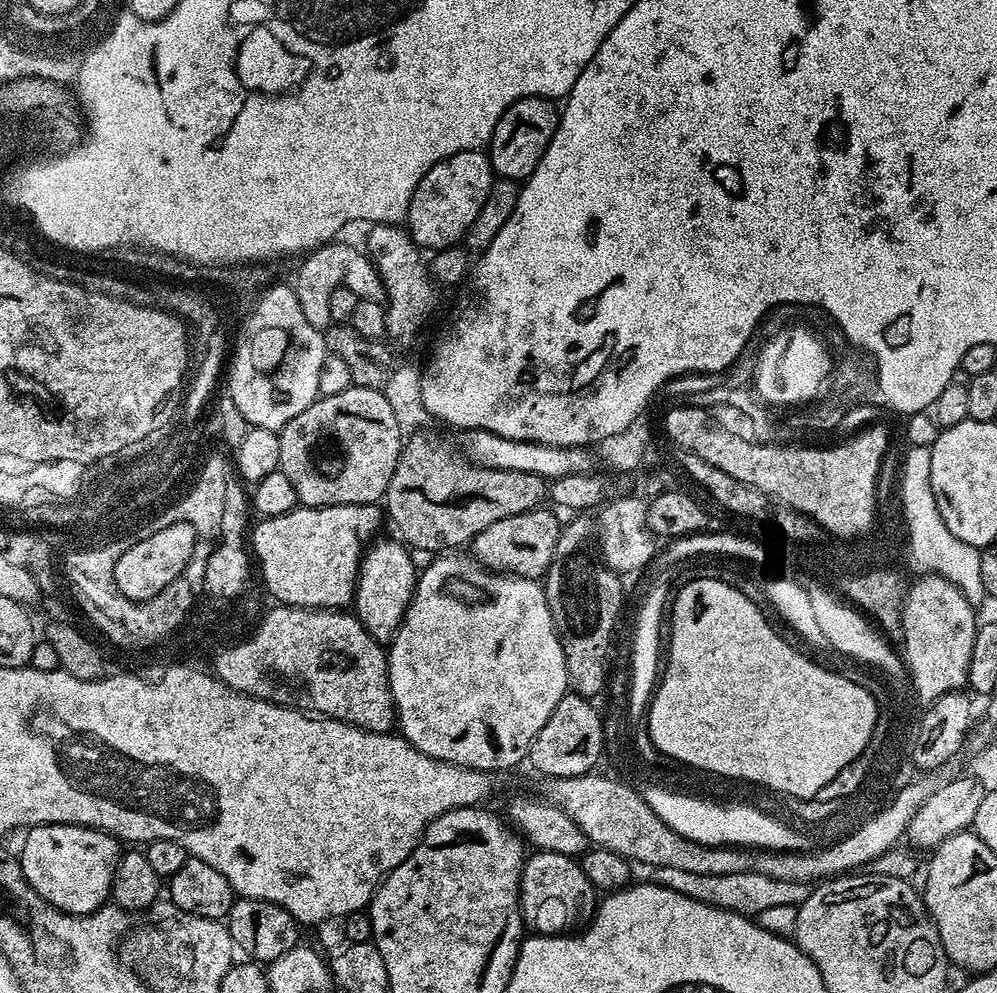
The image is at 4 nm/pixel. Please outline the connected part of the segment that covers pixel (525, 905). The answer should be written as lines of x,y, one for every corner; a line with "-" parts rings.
536,850
525,859
520,875
520,915
533,933
541,936
571,933
587,925
596,915
597,907
598,890
573,857

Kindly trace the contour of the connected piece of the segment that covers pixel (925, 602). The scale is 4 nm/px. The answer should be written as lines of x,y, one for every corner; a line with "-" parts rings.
924,574
907,585
901,614
902,659
921,705
927,706
948,692
959,692
968,683
970,650
978,627
977,609
946,578

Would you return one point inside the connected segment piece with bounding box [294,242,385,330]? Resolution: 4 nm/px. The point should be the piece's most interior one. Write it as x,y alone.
325,268

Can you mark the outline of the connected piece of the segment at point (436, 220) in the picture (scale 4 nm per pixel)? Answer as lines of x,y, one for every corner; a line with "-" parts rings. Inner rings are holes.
483,151
459,152
439,160
422,182
418,182
410,198
406,231
413,242
424,250
459,245
470,230
470,222
478,218
478,210
482,210
482,202
486,202
486,194
490,194
493,179
491,159

